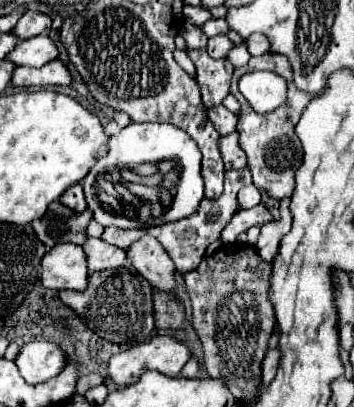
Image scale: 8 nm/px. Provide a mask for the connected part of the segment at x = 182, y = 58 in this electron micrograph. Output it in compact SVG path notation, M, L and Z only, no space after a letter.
M176 50L174 52L174 60L180 64L180 68L184 68L190 76L194 76L194 64L190 60L190 56L186 54L186 50Z

